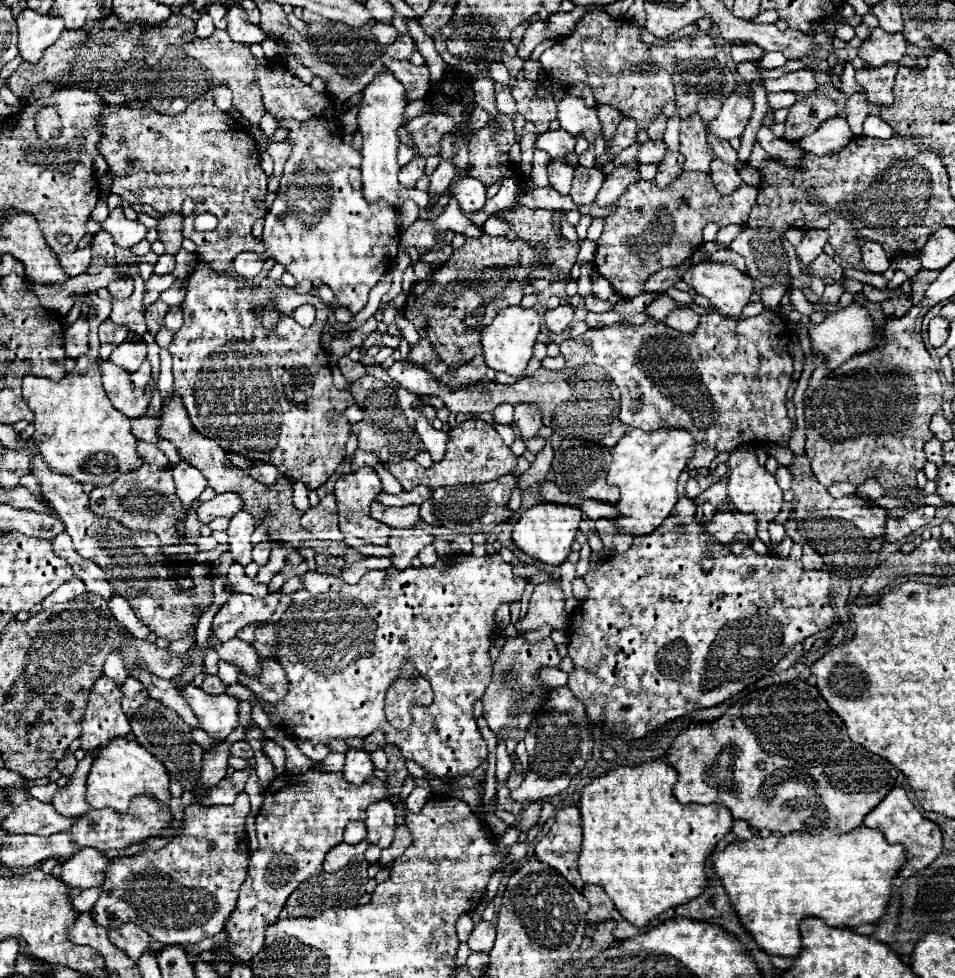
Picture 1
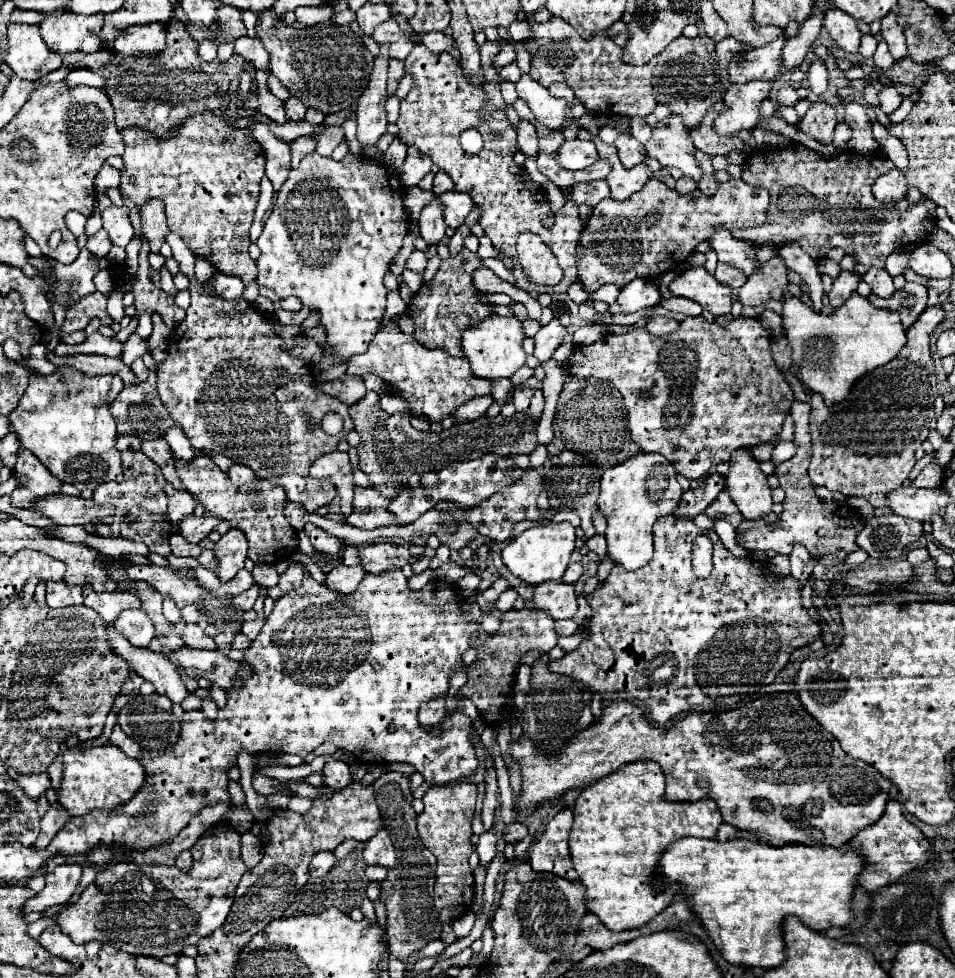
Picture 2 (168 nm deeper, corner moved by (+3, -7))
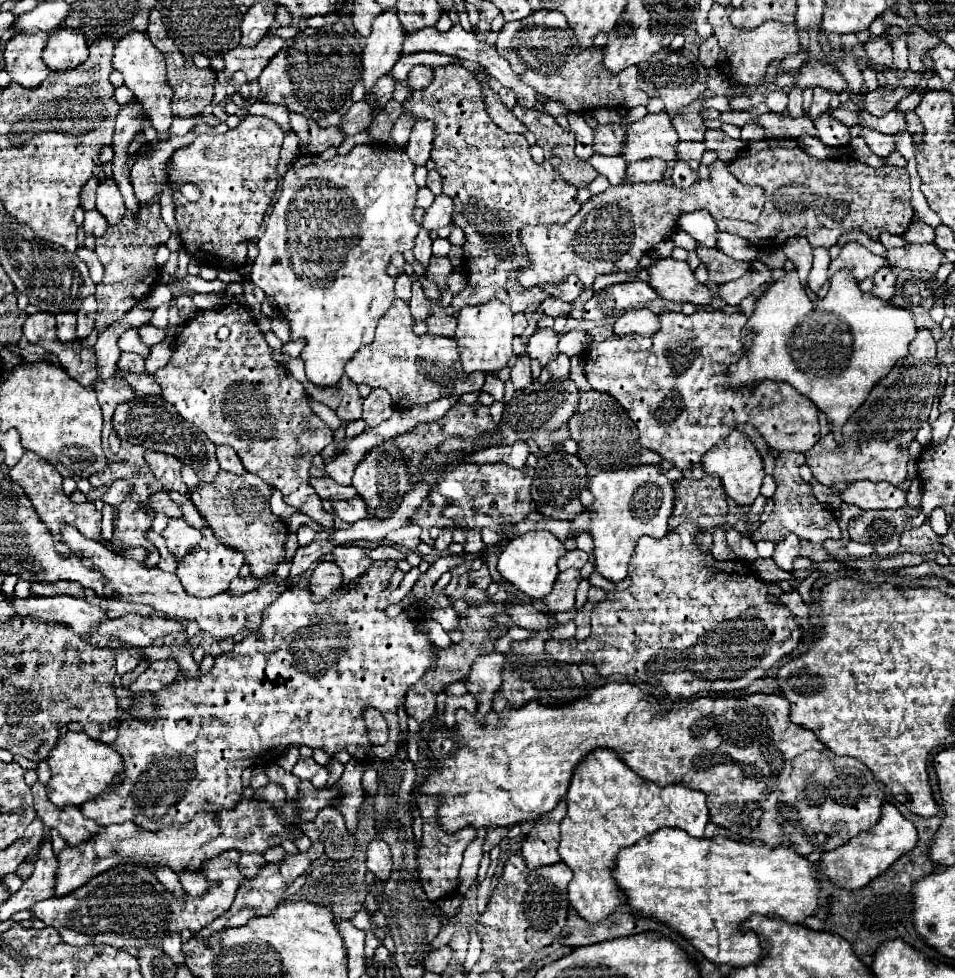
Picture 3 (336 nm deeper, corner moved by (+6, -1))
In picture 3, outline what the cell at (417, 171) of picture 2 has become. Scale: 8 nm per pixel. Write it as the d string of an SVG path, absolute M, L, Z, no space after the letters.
M416 121L410 139L406 143L406 155L412 159L416 167L426 165L426 161L430 159L432 139L434 139L434 125L430 125L430 121Z

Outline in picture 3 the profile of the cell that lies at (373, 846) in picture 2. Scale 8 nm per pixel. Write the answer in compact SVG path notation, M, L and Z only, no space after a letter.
M380 837L372 839L366 849L366 867L382 881L386 881L386 877L390 877L392 855L390 855L388 843L384 843Z

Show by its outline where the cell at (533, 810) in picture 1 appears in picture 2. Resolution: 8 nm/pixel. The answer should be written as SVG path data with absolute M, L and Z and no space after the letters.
M511 823L511 825L505 825L505 829L503 829L503 841L505 843L521 841L525 835L527 835L527 827L523 823Z

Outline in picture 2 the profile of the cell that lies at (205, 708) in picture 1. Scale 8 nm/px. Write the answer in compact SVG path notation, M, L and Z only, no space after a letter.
M107 623L107 631L109 647L113 649L113 653L123 657L131 671L141 675L145 681L151 681L157 693L167 695L173 703L181 703L187 697L185 683L171 661L167 661L161 653L153 653L151 649L131 645L129 639L123 633L119 633L113 623Z

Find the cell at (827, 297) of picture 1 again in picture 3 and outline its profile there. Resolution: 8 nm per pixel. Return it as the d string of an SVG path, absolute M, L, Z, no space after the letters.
M852 241L846 247L842 247L842 253L836 259L832 259L828 277L832 277L836 271L848 271L856 281L862 281L873 276L880 267L888 267L886 259Z

